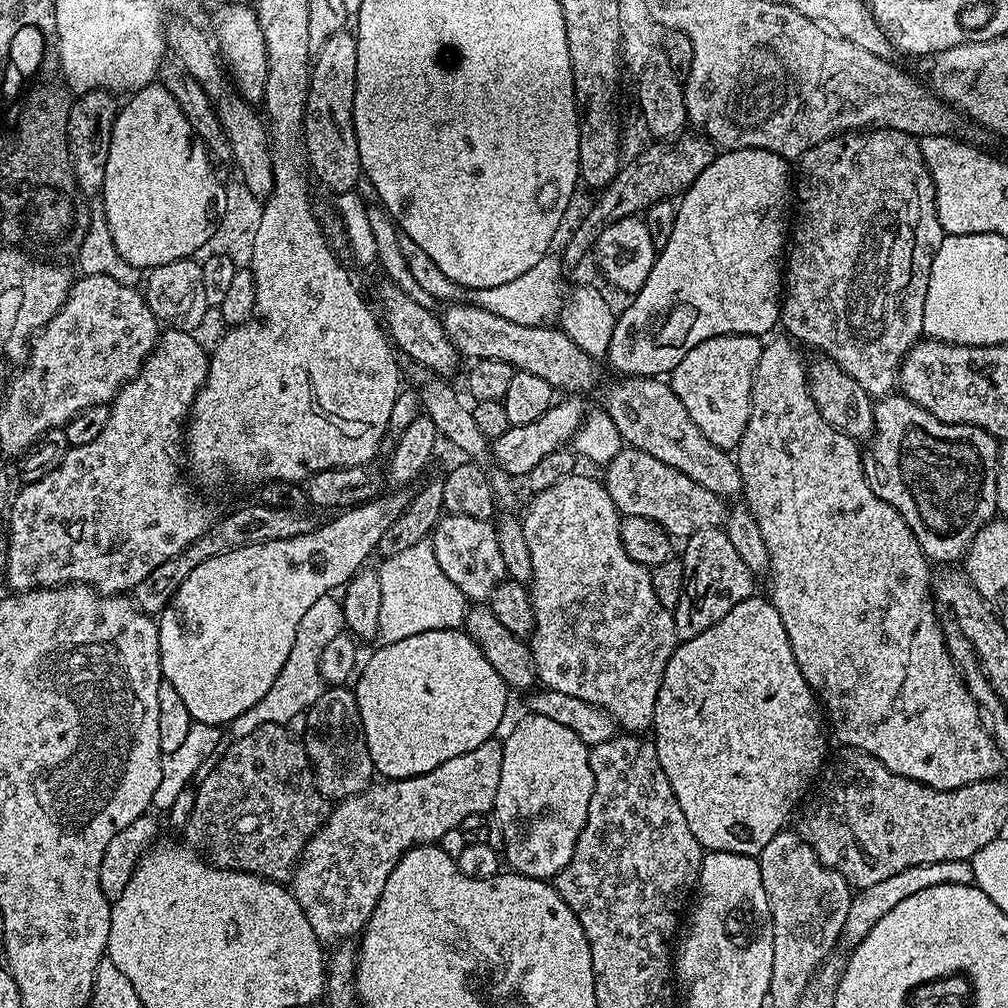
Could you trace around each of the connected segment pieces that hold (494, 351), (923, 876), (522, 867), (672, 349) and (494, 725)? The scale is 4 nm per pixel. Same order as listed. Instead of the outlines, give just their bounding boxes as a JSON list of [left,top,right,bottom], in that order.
[[442,302,596,394],[843,860,972,946],[494,714,594,881],[606,148,794,378],[354,628,510,780]]

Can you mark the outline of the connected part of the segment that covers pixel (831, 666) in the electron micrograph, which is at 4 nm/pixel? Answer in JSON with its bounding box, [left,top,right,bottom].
[734,339,1006,790]

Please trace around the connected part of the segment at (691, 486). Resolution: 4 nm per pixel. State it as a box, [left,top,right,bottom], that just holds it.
[602,447,725,538]

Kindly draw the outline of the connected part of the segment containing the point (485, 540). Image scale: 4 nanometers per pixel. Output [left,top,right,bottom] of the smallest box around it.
[430,514,506,601]

